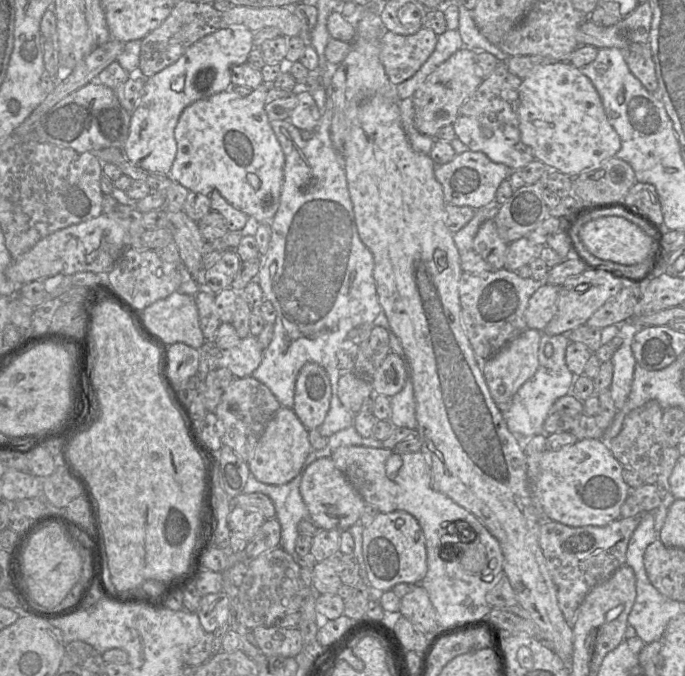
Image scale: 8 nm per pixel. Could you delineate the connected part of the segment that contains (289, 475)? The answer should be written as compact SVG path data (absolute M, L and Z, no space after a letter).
M281 406L267 423L247 462L251 475L262 483L272 485L281 485L292 480L312 450L308 432L292 408Z

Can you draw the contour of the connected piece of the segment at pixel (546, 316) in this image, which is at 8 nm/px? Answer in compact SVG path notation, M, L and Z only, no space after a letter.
M543 283L531 296L525 311L525 321L528 329L543 332L547 324L555 316L559 287Z

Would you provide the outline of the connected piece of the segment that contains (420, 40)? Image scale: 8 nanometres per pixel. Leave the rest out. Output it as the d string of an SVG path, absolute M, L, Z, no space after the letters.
M422 27L412 35L386 31L381 41L380 61L393 86L411 78L435 49L437 36Z

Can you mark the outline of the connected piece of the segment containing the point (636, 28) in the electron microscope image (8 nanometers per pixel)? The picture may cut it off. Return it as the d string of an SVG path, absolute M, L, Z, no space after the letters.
M650 2L639 4L626 18L610 27L598 26L586 19L577 33L581 45L623 50L632 43L648 44L652 21Z

